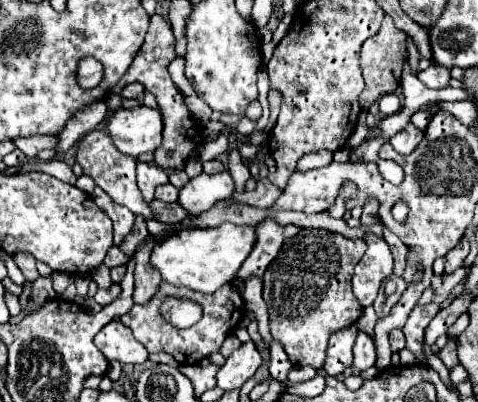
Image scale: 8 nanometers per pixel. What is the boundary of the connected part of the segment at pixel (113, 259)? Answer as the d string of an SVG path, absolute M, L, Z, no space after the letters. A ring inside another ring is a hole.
M112 246L112 248L108 250L106 258L104 258L104 264L106 264L108 268L118 268L118 266L122 266L122 264L126 264L126 262L128 262L128 258L120 252L118 246Z

